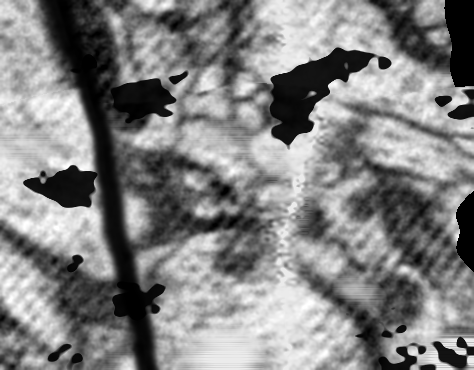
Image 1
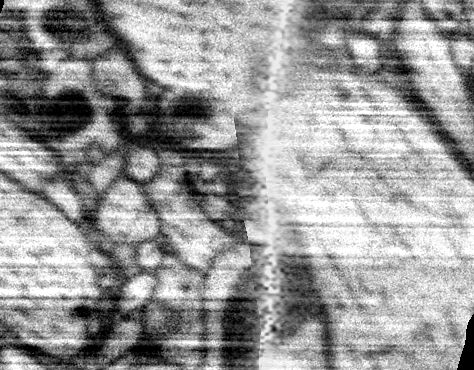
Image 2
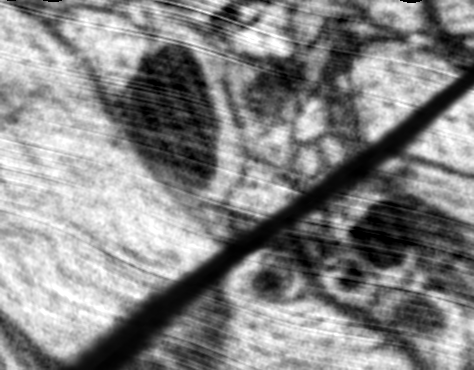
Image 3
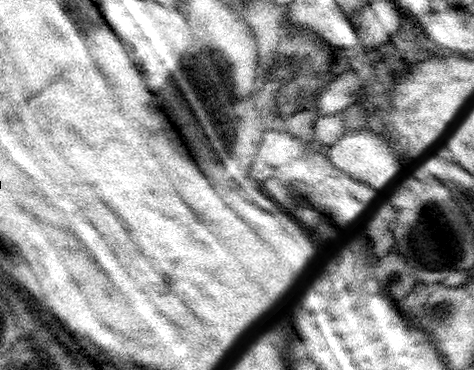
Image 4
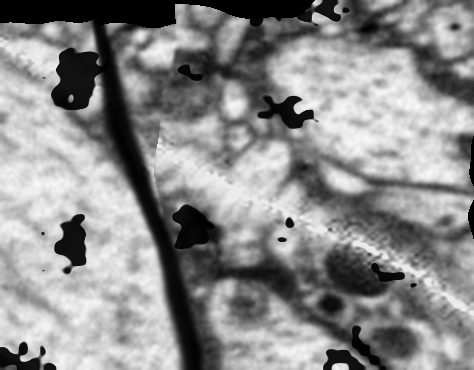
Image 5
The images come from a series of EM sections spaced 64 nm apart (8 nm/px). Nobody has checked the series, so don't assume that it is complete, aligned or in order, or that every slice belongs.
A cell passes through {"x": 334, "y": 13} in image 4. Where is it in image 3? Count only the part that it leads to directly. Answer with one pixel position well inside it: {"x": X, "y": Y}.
{"x": 272, "y": 37}

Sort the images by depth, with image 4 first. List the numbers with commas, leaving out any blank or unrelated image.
4, 5, 3, 2, 1

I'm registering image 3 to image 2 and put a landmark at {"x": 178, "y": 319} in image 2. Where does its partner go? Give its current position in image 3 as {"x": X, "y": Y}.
{"x": 258, "y": 110}

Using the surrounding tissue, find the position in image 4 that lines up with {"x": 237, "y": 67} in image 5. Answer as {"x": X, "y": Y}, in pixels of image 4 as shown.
{"x": 360, "y": 66}

